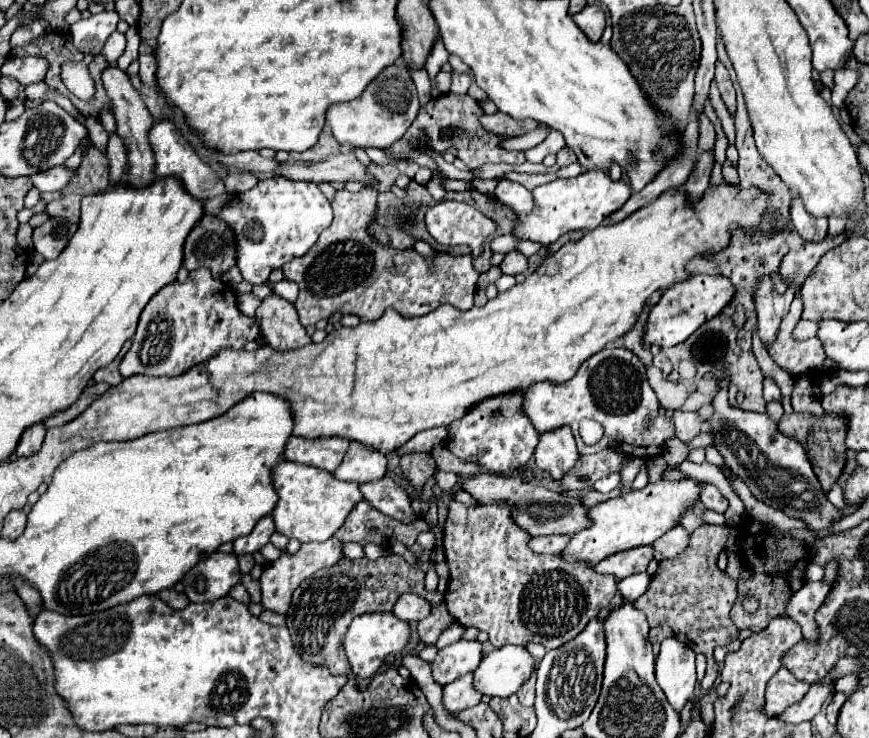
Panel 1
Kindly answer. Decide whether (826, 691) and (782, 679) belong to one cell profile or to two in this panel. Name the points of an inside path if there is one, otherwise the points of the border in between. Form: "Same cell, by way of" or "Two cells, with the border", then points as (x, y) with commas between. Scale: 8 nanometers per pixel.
Two cells, with the border (777, 717), (781, 712), (786, 711), (787, 708), (800, 702), (807, 695), (810, 685)

